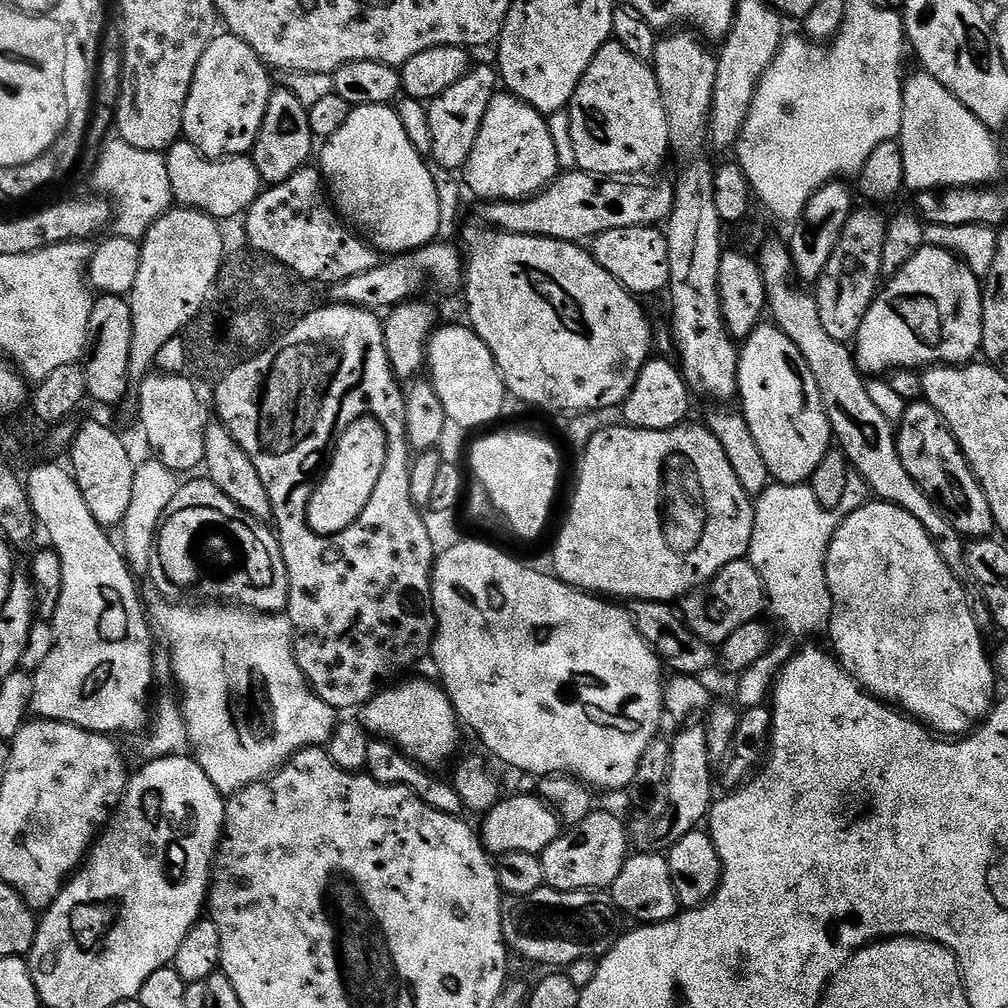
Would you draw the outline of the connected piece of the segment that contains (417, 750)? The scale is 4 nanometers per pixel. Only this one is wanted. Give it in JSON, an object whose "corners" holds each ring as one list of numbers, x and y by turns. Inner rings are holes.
{"corners":[[418,678,399,684,381,689,374,699,368,700,367,703,361,705,358,719,370,734,392,740,401,751,411,756,418,764,428,768,435,768,434,766,444,763,453,756,460,742,462,728,459,723,459,716,457,716,449,696,446,695,439,683,435,681,432,683]]}

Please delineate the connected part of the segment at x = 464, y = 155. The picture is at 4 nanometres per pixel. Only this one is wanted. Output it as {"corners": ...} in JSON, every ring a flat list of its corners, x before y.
{"corners":[[473,67,462,79,454,82,454,86,450,86,450,90,446,90,427,105,430,118,430,138,432,139,431,159,434,164,436,160,437,169,439,169,438,167,463,169,464,163,470,158,470,150,474,150,474,138,478,138,482,118,486,118,486,110,497,92,497,69,495,67]]}

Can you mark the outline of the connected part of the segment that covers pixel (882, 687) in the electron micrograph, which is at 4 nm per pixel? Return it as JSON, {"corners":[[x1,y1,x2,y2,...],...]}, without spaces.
{"corners":[[867,502,849,516,843,517,836,525,836,533,826,558,826,578,832,595,832,623,830,625,832,645,830,648,836,659,855,676,861,688,885,702,899,706,907,715,927,726,933,733,943,734,948,738,960,738,973,731,991,712,998,696,998,691,996,692,998,677,993,661,990,659,990,652,984,649,984,640,980,637,982,625,975,620,970,606,967,605,969,593,964,588,965,585,958,578,954,578,954,574,950,570,950,566,946,566,942,554,938,554,931,534,922,526,922,522,918,522,918,518,914,518,914,514,893,504]]}

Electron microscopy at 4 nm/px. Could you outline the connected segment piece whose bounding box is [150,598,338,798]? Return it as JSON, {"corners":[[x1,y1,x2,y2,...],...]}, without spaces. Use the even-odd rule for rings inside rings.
{"corners":[[164,598,157,599,152,604,152,610,150,606,150,618,155,627,158,630,160,627,164,634,164,640,168,643,166,652,170,657,171,675,176,675,176,680,184,691,182,711,184,725,188,731,190,752,202,766,202,770,206,770,206,778,214,782,221,796,230,797,240,792,247,784,253,784,255,780,262,780,271,776,273,772,279,772,284,763,303,748,327,745,336,729,338,712,326,702,322,702,322,698,318,698,308,687,308,679,304,677,296,661,294,633,287,615,254,612,239,606,229,606,224,602,204,602,201,603,204,604,201,608,195,608,192,604,168,604,172,602],[252,668,258,674,266,676,274,712,248,714,248,720,254,720,254,726,262,726,262,742,260,738,256,740,256,736,252,740,248,732,246,742,240,742,238,732,234,730,234,724,228,716,228,690,244,690,250,682]]}

